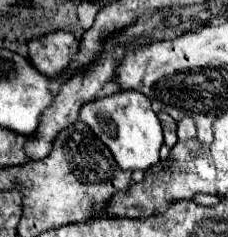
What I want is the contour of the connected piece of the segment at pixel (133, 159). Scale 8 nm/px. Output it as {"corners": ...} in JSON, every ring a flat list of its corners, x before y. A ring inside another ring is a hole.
{"corners":[[135,90,117,92,99,100,91,100,81,108,85,122,93,128,93,132,107,144,119,168,123,170,147,170,149,166,159,162,159,148,163,144,163,130,157,120,157,114,151,110,151,102,145,94],[103,124,111,124,107,130]]}

